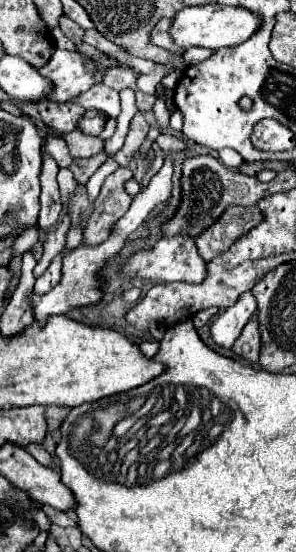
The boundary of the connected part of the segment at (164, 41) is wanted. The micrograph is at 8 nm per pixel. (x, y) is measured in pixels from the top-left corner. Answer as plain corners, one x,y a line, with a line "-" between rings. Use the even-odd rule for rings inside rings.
162,19
162,21
152,29
152,41
154,41
158,47
170,51
170,53
178,53
178,55
182,55
184,49
178,47
178,45
172,41
172,37
170,37
170,27
172,27
172,21

